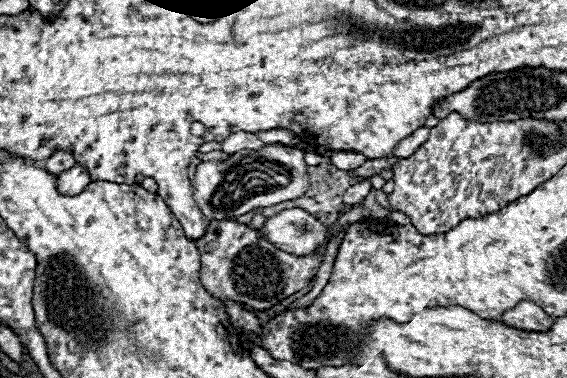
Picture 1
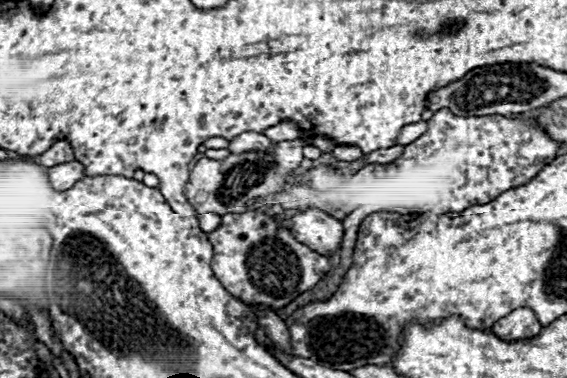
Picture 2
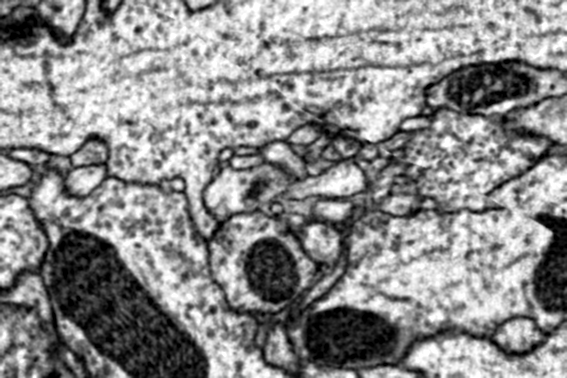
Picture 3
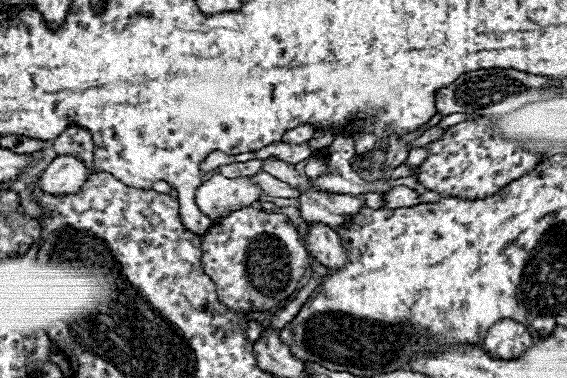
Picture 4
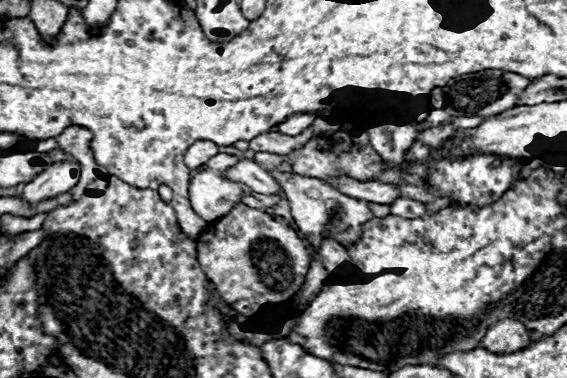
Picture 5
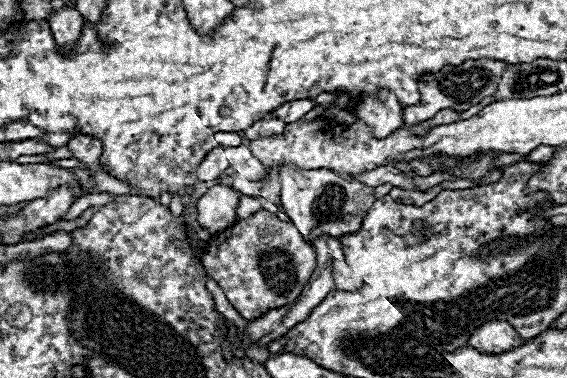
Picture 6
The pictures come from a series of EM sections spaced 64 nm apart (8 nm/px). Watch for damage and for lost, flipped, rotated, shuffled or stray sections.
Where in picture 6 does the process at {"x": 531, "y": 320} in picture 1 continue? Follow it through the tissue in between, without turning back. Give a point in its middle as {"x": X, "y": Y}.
{"x": 496, "y": 338}

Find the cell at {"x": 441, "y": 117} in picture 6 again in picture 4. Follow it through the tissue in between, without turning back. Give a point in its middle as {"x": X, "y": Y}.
{"x": 435, "y": 134}

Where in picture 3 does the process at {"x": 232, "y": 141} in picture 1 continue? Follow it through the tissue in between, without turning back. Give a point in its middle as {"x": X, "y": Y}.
{"x": 276, "y": 153}

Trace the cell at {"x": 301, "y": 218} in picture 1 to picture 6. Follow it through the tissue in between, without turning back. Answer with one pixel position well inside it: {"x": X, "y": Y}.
{"x": 349, "y": 276}

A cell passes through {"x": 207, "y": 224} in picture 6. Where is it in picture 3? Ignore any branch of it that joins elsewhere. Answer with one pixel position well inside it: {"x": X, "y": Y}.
{"x": 232, "y": 192}

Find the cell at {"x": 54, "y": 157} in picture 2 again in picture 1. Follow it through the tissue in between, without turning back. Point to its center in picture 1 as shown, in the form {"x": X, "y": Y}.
{"x": 63, "y": 161}

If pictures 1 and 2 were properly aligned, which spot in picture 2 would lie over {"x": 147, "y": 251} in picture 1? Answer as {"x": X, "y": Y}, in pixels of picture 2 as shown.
{"x": 163, "y": 241}

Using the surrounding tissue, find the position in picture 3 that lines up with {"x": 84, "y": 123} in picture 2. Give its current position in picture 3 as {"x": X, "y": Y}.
{"x": 116, "y": 127}

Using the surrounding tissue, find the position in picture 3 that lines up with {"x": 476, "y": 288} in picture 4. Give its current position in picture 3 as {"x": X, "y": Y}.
{"x": 486, "y": 290}

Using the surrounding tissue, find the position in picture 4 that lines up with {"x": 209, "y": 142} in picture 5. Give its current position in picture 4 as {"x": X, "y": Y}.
{"x": 218, "y": 152}

